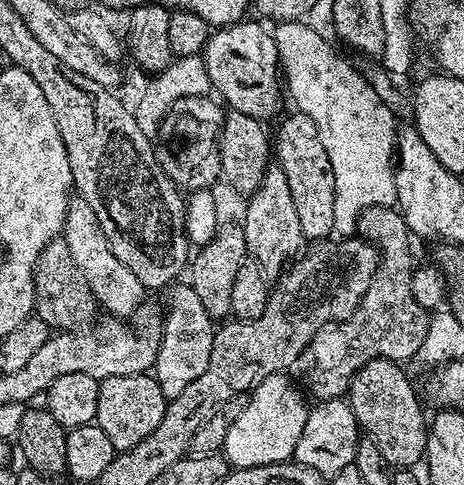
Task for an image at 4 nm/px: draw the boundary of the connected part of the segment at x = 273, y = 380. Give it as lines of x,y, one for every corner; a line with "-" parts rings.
285,372
266,377
251,391
245,409
229,427
223,454
233,468
287,462
294,454
309,411
301,388

